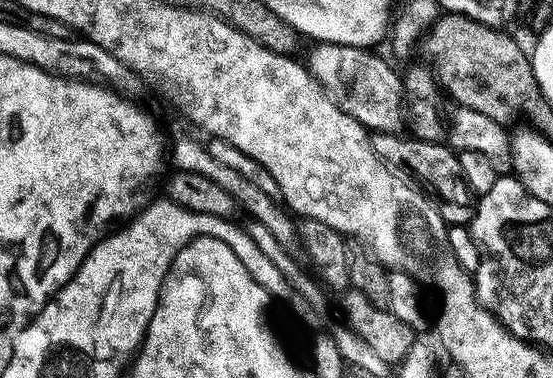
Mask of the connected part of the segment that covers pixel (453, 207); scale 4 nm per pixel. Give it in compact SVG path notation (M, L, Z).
M376 132L370 137L372 150L390 168L405 174L415 185L421 186L438 206L438 213L448 225L469 225L474 218L476 207L475 193L470 191L464 178L464 169L460 167L458 152L445 143L424 142L406 134Z

